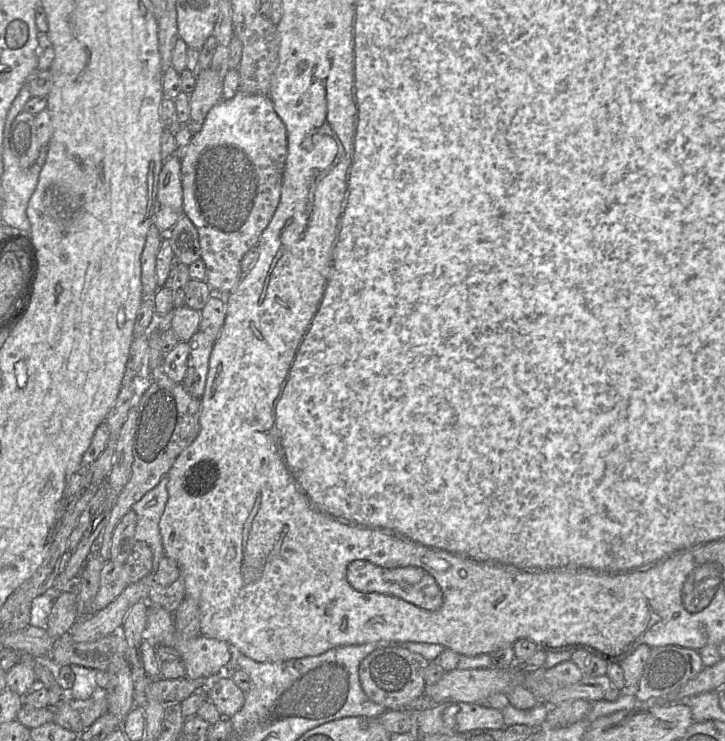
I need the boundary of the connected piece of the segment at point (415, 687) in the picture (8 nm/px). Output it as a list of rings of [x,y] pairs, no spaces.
[[[381,648],[370,653],[360,663],[361,687],[371,701],[389,711],[408,710],[408,704],[424,694],[424,673],[428,665],[428,660],[405,648]]]

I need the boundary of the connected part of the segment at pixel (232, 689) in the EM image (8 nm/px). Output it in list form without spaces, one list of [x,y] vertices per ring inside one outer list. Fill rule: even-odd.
[[[226,672],[212,679],[205,691],[208,700],[225,718],[232,717],[241,709],[246,696]]]

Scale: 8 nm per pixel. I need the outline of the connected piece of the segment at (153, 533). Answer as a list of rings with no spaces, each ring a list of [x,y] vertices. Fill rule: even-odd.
[[[168,475],[164,476],[153,489],[131,507],[131,510],[136,513],[136,541],[142,541],[151,548],[153,569],[157,567],[164,556],[159,525],[168,501],[168,482]]]

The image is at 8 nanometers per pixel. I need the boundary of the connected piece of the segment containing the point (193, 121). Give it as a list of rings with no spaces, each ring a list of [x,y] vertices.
[[[212,69],[196,72],[196,86],[190,95],[190,120],[187,124],[193,135],[202,129],[208,112],[223,100],[222,92],[223,79]]]

